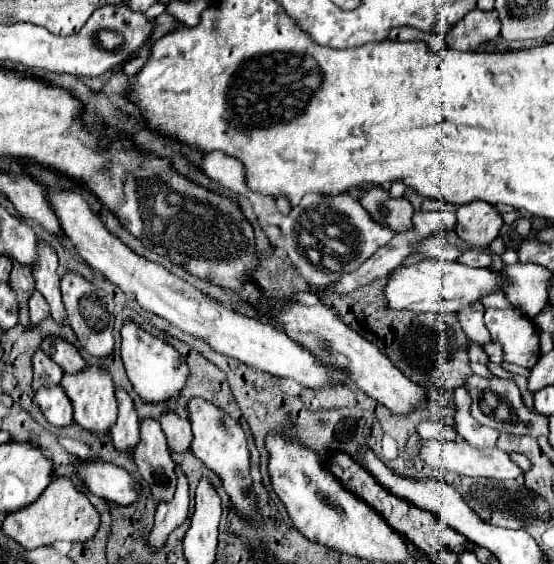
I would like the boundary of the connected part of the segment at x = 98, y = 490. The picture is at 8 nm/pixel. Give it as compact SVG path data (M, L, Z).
M108 462L80 464L80 478L92 494L118 506L132 506L138 496L138 482L124 470Z

